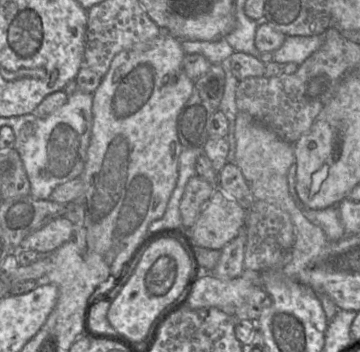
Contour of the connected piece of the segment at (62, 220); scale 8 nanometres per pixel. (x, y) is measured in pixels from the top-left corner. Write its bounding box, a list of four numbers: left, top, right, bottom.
[18,217,73,255]

